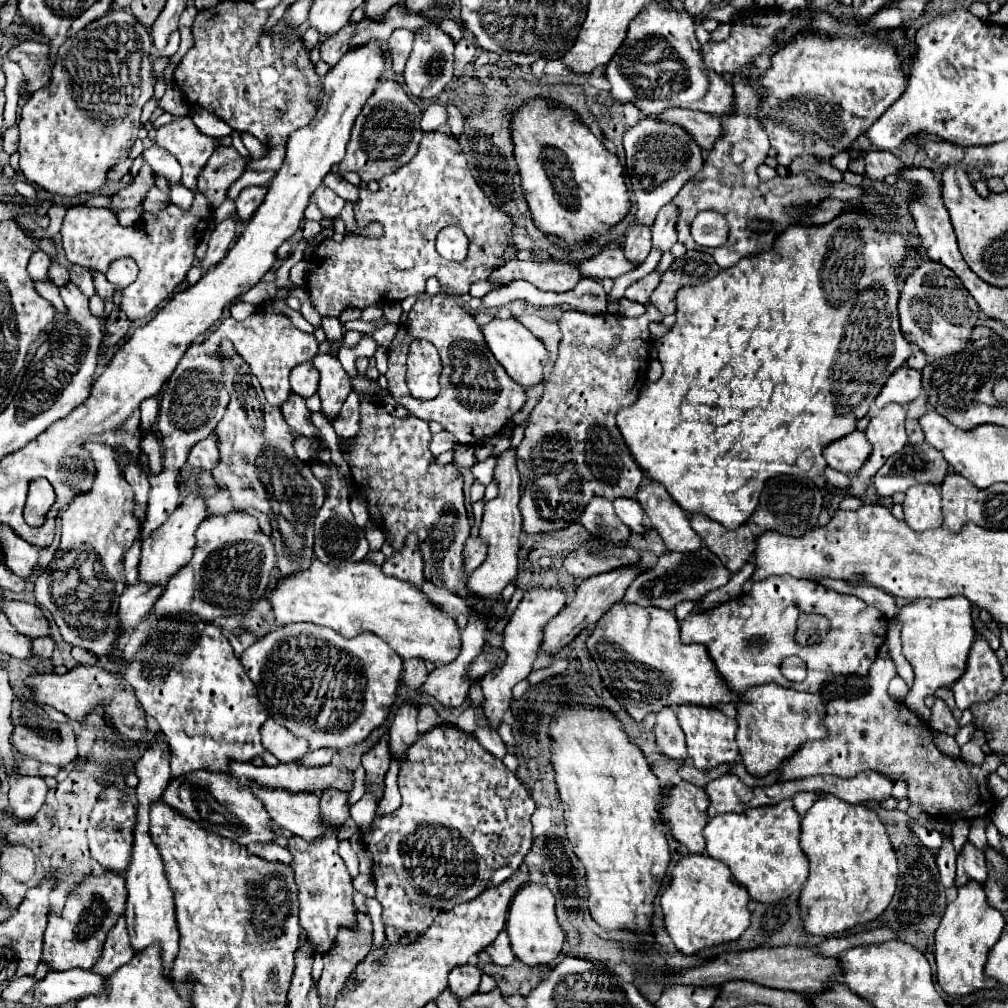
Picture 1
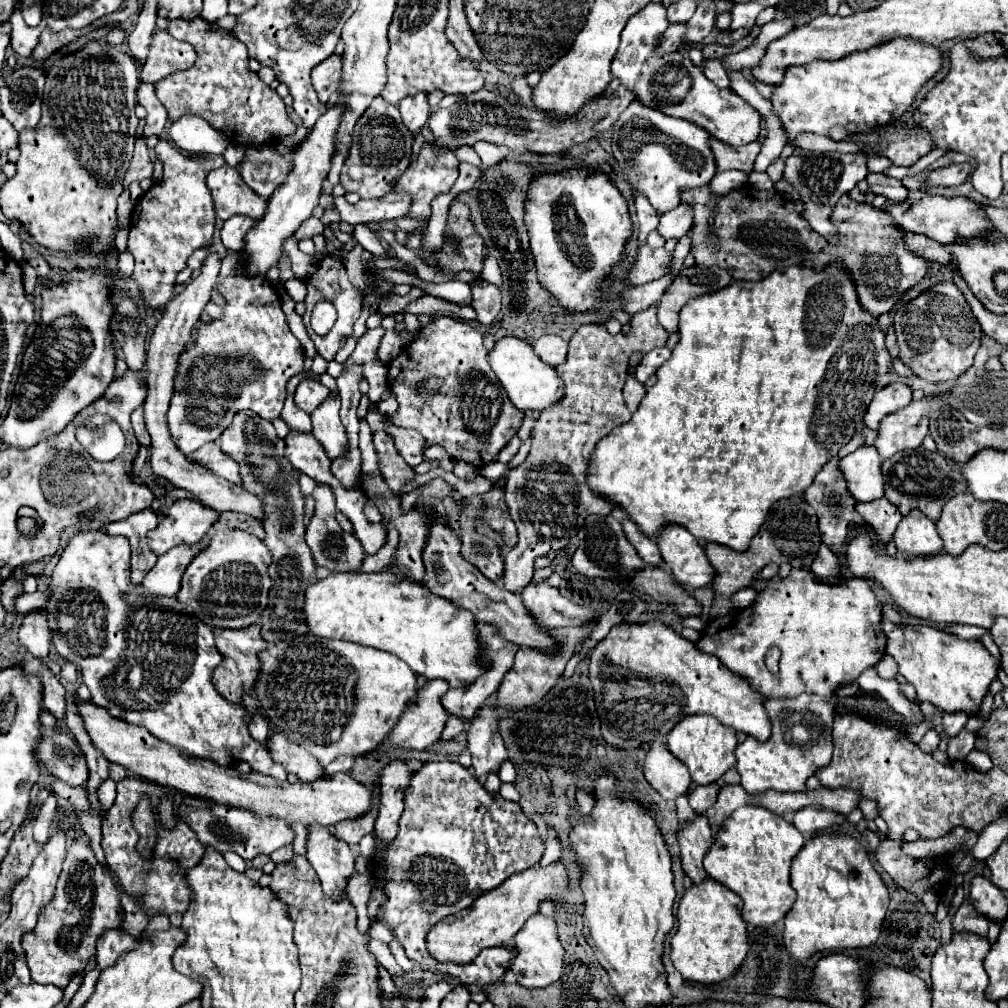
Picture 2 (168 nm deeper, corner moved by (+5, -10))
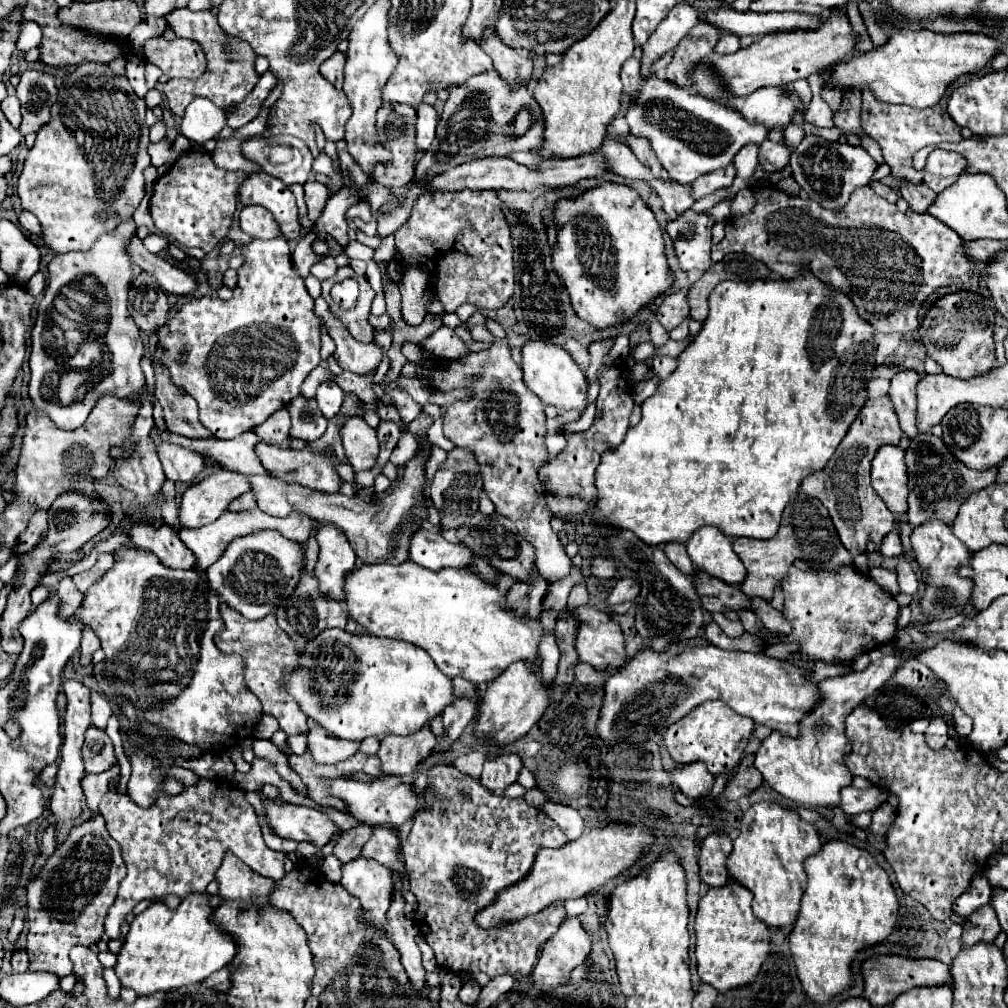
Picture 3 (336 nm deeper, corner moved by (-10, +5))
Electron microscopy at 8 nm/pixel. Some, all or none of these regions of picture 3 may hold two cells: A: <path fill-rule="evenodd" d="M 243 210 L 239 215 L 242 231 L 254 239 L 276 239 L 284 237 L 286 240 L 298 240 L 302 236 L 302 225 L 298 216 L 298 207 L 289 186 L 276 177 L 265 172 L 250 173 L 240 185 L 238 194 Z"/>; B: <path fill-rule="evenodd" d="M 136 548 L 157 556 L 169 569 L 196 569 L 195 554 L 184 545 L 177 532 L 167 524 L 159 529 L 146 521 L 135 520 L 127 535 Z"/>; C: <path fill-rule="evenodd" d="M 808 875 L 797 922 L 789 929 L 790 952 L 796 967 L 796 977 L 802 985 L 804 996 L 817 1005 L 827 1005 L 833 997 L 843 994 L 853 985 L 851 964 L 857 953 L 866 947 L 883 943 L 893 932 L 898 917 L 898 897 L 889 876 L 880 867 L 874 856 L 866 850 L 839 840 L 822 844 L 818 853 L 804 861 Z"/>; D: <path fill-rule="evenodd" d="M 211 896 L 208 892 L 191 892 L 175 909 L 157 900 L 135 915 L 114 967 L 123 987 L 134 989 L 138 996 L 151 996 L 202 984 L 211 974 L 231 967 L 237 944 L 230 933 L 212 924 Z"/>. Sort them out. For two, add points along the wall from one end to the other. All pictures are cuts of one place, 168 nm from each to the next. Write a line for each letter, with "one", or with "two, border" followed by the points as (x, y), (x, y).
A: two, border (243, 206), (255, 204), (265, 207), (274, 217), (282, 236)
B: one
C: one
D: one

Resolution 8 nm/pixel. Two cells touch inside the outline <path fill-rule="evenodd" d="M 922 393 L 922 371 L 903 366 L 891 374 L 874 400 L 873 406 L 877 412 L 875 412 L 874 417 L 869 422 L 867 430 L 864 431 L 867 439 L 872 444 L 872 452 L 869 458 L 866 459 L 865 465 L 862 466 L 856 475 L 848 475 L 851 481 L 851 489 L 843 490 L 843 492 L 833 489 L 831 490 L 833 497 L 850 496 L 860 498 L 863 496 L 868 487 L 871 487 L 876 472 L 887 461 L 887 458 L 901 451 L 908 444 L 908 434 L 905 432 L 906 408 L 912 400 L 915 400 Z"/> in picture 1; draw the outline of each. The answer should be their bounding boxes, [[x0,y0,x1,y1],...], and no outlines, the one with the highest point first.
[[873,366,922,410],[831,404,908,498]]

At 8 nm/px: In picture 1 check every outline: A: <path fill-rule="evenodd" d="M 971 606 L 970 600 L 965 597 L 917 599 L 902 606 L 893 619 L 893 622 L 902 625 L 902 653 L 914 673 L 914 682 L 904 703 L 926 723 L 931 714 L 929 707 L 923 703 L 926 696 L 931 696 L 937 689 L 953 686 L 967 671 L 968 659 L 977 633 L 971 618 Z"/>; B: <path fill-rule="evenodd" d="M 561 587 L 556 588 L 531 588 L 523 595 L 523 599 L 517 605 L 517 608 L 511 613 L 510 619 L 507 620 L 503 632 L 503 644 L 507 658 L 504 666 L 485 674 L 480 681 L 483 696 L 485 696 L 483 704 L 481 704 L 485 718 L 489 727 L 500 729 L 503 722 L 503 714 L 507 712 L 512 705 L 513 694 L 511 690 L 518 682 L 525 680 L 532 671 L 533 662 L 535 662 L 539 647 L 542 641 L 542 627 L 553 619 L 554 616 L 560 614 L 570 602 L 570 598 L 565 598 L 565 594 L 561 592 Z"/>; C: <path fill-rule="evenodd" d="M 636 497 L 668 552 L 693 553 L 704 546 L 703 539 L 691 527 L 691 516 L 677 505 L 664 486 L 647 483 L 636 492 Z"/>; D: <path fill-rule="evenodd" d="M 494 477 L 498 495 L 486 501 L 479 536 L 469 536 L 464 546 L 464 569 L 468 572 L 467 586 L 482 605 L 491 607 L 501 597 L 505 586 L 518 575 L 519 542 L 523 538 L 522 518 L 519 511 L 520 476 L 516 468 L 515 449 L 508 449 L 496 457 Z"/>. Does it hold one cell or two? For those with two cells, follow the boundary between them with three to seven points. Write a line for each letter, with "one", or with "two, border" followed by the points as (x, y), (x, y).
A: one
B: one
C: one
D: two, border (479, 536), (487, 544), (485, 559), (476, 569), (468, 573)

